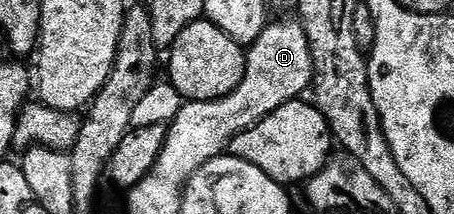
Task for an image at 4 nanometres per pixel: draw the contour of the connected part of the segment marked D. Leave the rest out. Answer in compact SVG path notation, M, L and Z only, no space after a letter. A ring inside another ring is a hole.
M271 21L266 27L266 31L254 42L249 43L246 50L246 71L244 80L234 89L227 98L217 98L207 102L187 101L180 108L180 112L170 123L166 138L168 146L163 146L164 158L160 159L160 166L155 166L160 172L150 172L147 175L147 182L174 182L174 198L182 198L186 184L190 177L198 171L204 164L208 164L214 158L221 158L227 153L230 142L238 135L250 130L260 120L264 120L276 108L284 104L293 102L303 97L302 93L311 89L314 80L314 65L312 64L312 52L308 44L308 36L304 32L301 21L294 22L274 22Z

